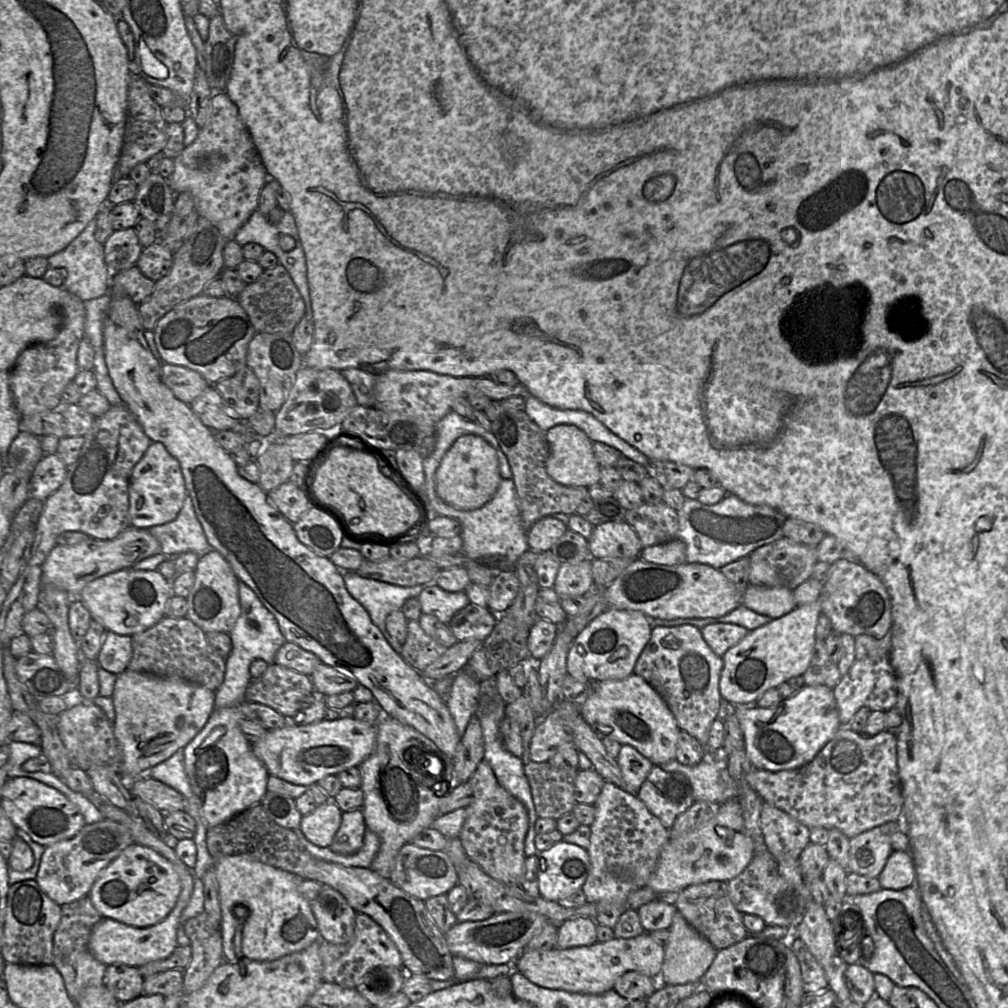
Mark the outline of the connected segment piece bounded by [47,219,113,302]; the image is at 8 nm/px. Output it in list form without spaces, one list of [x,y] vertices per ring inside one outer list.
[[[91,220],[85,229],[63,250],[47,257],[48,266],[64,274],[63,287],[83,302],[110,293],[110,277],[113,274],[104,259],[104,244],[95,239],[96,220]]]

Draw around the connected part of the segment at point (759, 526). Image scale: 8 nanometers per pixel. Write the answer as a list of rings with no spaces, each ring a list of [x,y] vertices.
[[[733,494],[717,504],[706,505],[685,497],[678,512],[679,530],[675,538],[686,544],[686,562],[701,563],[715,569],[750,555],[755,549],[783,537],[787,517],[767,505],[752,505]]]

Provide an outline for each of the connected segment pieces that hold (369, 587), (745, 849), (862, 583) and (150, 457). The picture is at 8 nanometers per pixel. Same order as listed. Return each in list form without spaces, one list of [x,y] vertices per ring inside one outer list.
[[[343,572],[346,589],[369,613],[389,645],[399,654],[402,644],[386,628],[386,617],[402,609],[406,600],[418,598],[426,585],[402,587],[375,579],[365,578],[356,572]]]
[[[736,798],[728,799],[705,826],[668,839],[646,886],[656,892],[680,892],[690,885],[708,881],[729,882],[746,869],[753,857],[754,842],[747,833],[741,805]]]
[[[842,558],[831,564],[818,597],[821,613],[826,615],[832,631],[853,637],[866,634],[882,639],[892,627],[891,600],[883,582],[859,562]]]
[[[152,442],[132,469],[129,480],[130,526],[148,529],[173,521],[180,512],[187,491],[181,467],[160,442]]]

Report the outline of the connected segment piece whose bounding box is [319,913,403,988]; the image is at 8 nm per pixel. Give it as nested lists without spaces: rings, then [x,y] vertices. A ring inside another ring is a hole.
[[[357,913],[355,921],[354,936],[348,943],[332,944],[320,940],[319,954],[323,965],[323,982],[334,983],[345,988],[356,988],[365,974],[375,967],[403,967],[398,948],[377,922],[364,913]]]

